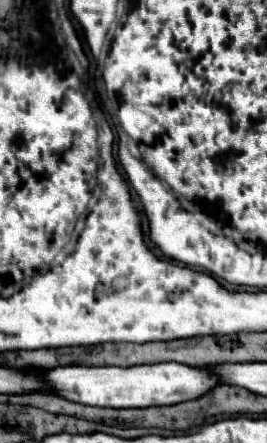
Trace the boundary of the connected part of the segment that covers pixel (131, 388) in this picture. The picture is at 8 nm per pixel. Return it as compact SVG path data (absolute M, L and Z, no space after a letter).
M177 362L141 364L131 368L121 366L61 366L43 370L43 380L49 386L49 394L67 398L71 402L105 408L149 408L179 404L199 398L219 384L219 380L203 368L193 368Z

